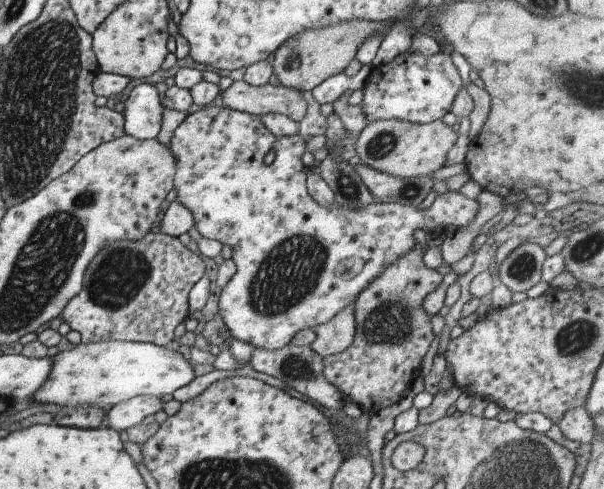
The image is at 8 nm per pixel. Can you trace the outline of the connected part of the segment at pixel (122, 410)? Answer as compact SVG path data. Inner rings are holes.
M138 395L115 404L108 410L110 428L116 432L140 424L146 416L162 410L158 397Z

